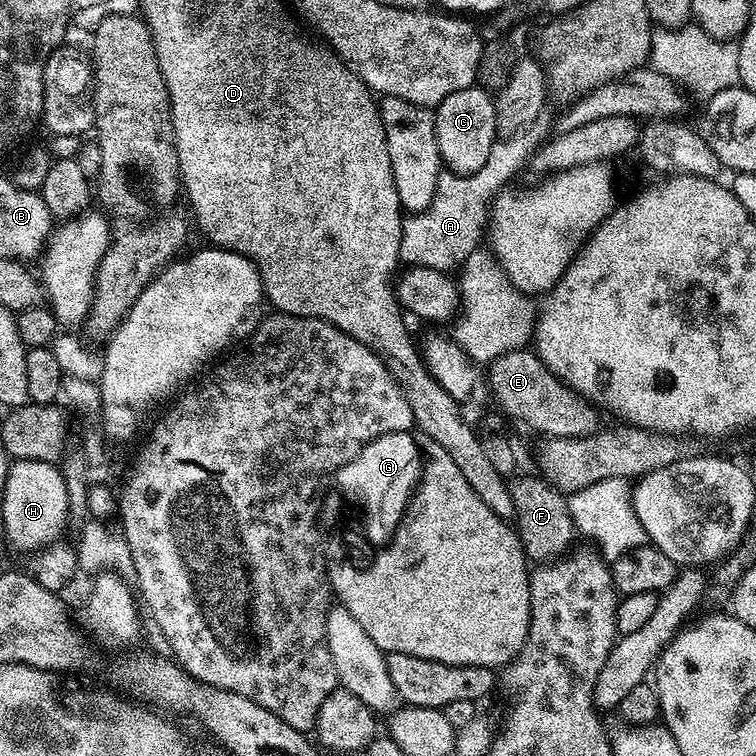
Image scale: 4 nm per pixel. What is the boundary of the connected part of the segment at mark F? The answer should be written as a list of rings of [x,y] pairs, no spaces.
[[[537,475],[517,478],[509,483],[513,502],[512,520],[525,555],[534,562],[546,562],[559,557],[556,555],[571,542],[575,533],[565,495]]]

